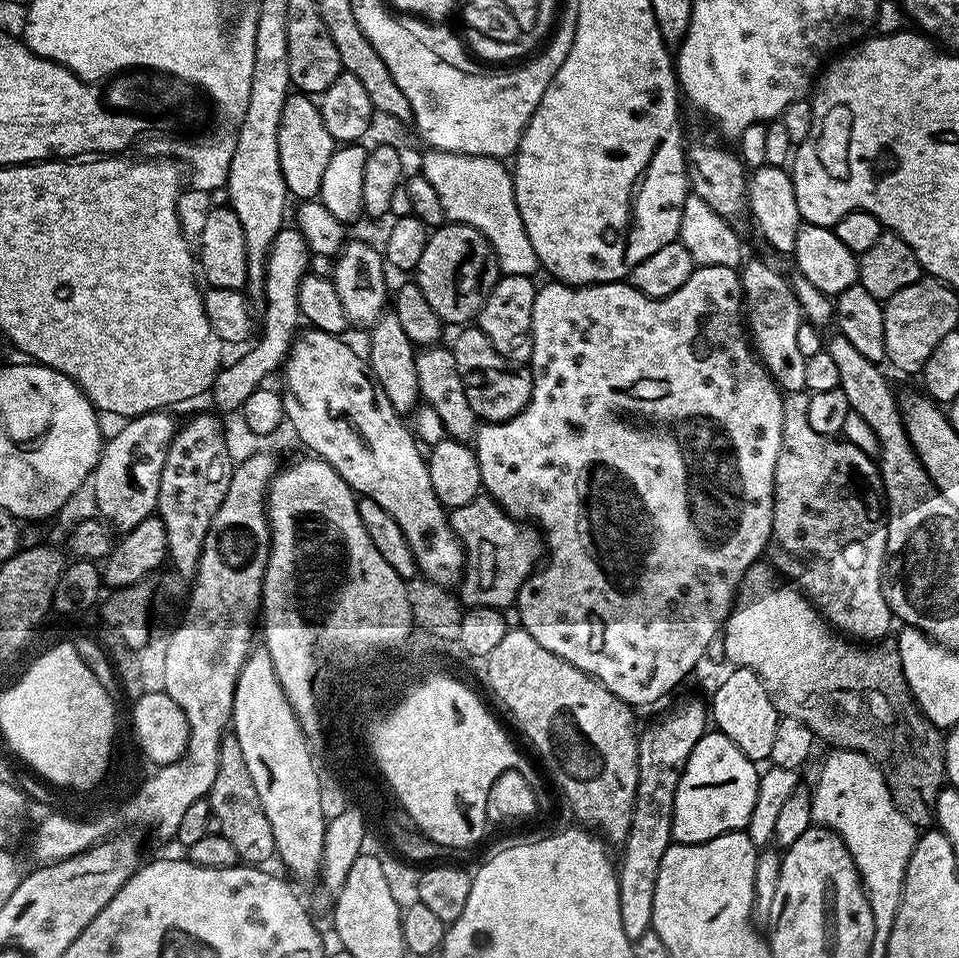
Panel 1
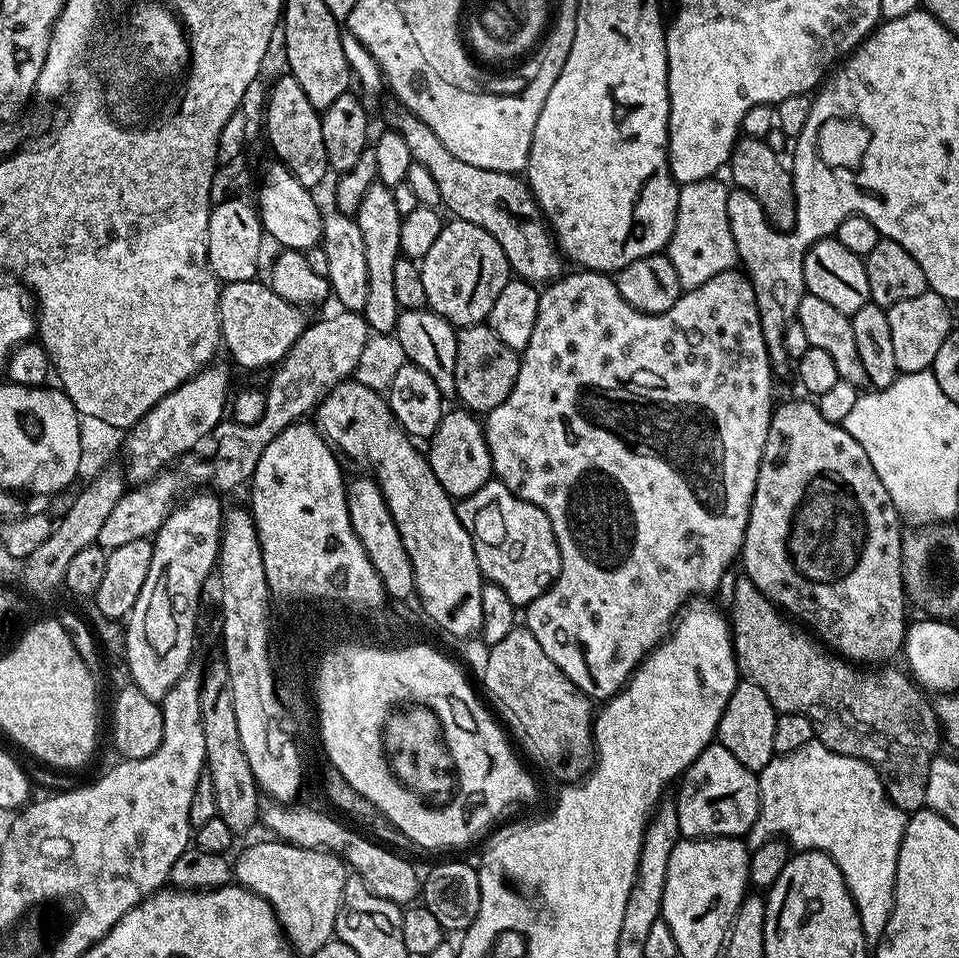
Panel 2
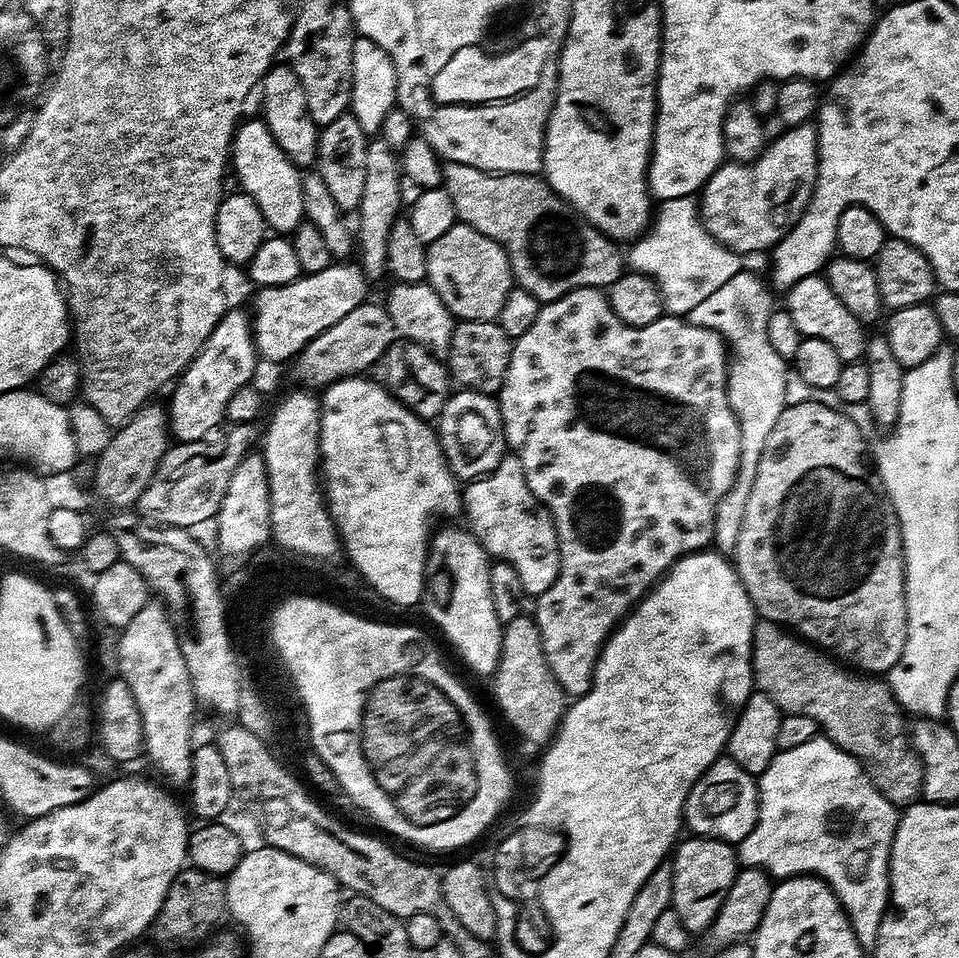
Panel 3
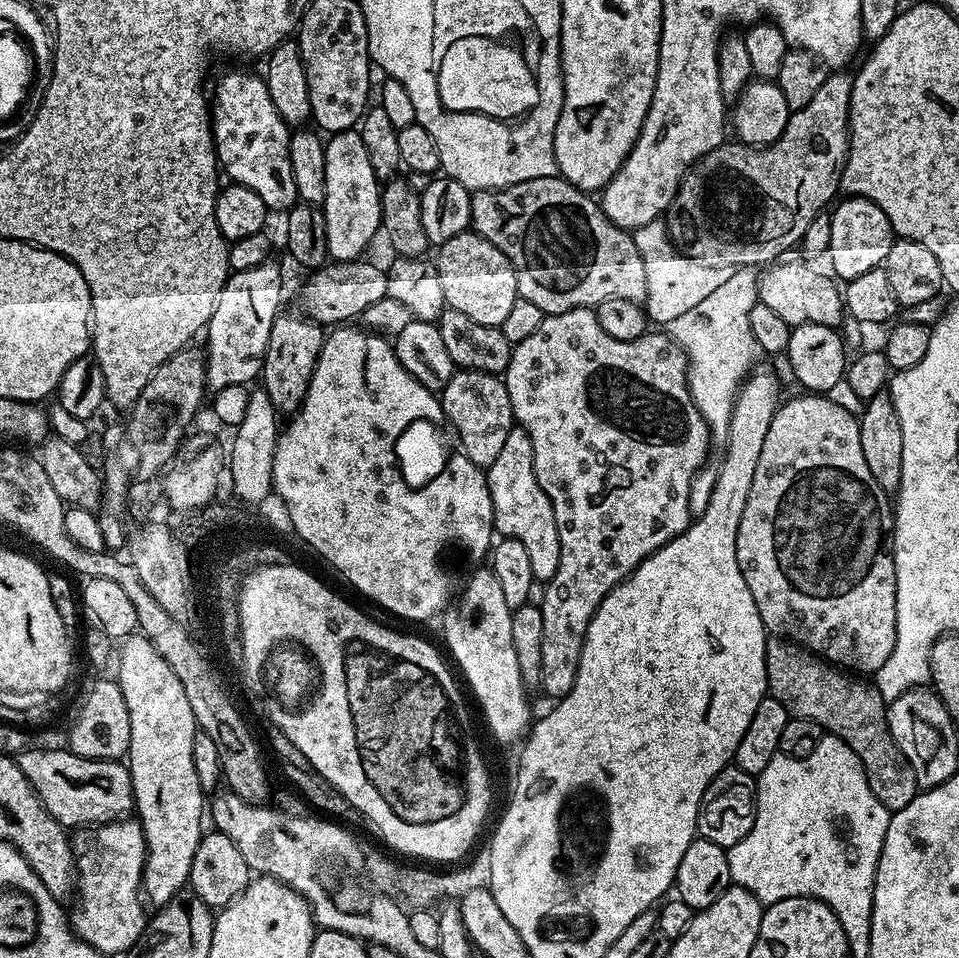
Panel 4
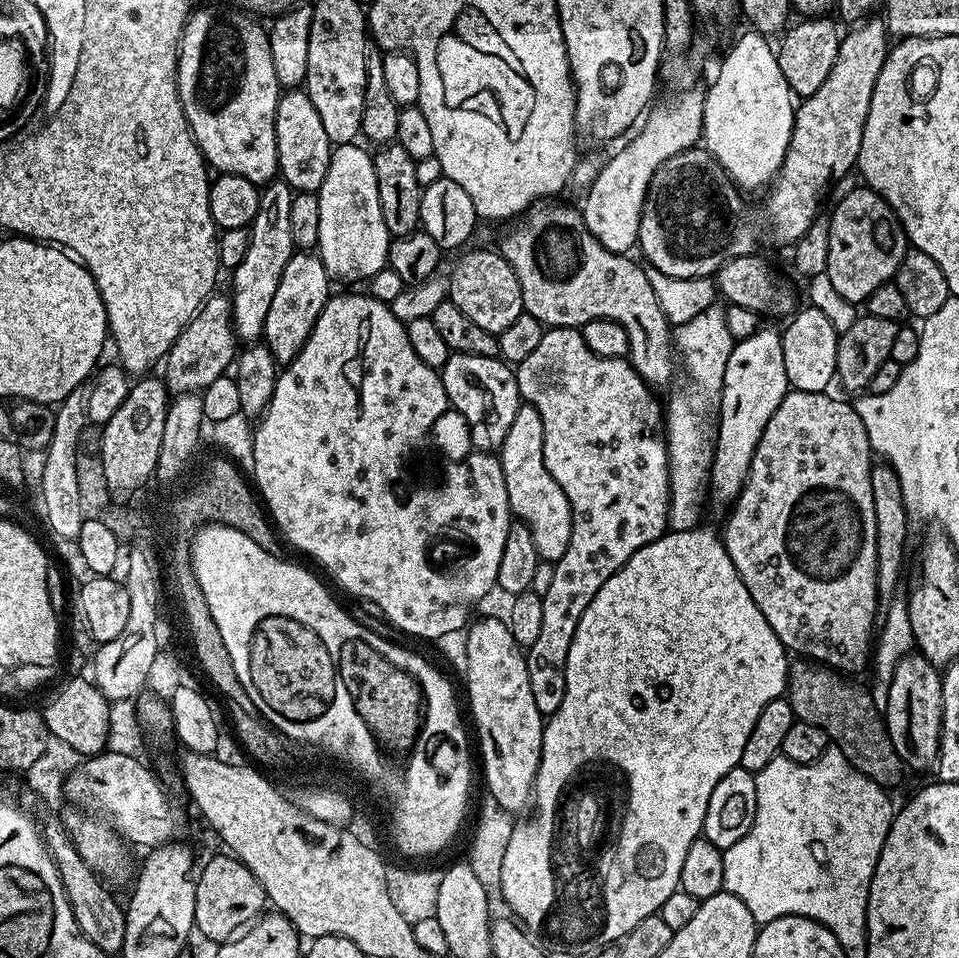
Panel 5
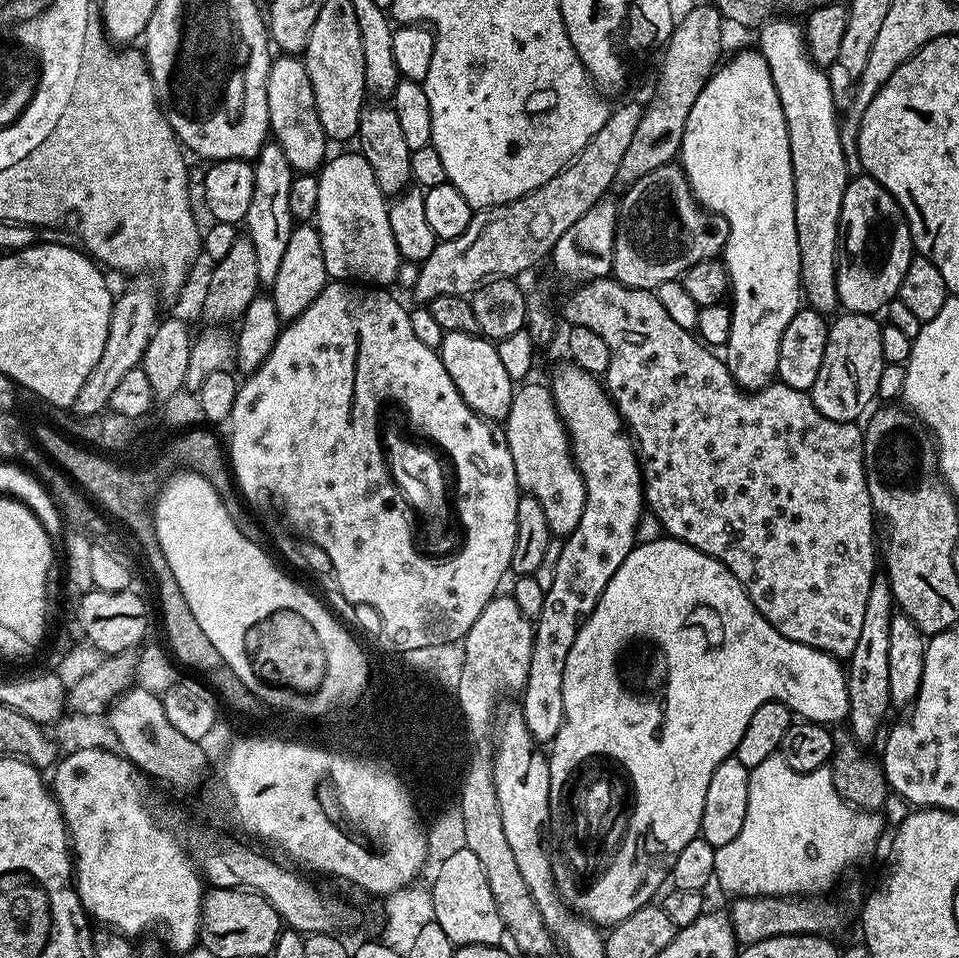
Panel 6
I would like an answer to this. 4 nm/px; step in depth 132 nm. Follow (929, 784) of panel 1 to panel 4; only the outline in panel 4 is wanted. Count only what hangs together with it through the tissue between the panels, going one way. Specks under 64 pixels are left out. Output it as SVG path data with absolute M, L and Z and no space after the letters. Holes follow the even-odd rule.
M787 638L769 639L765 648L766 678L771 696L782 702L792 716L818 722L827 735L846 742L846 746L858 754L870 782L870 790L874 790L878 802L882 802L889 813L910 806L918 791L914 770L890 734L888 709L875 684L841 670Z

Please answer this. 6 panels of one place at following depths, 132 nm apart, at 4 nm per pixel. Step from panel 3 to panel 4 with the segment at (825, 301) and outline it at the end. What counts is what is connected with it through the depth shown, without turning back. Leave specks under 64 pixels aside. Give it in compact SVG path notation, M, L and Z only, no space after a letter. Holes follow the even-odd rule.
M799 259L785 264L771 263L759 273L759 303L770 306L787 324L817 324L818 326L830 326L839 329L846 316L842 288L831 275L823 276L815 272L808 264L803 264Z

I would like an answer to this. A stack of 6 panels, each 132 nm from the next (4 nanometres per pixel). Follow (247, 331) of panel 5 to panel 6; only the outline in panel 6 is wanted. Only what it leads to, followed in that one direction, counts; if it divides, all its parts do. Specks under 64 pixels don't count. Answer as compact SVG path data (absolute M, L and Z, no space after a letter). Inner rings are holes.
M274 142L264 145L264 149L256 155L252 169L254 170L254 194L250 198L246 235L250 242L254 242L260 283L270 286L274 278L278 278L278 266L282 262L282 254L286 254L286 242L290 242L290 234L294 227L290 214L290 182L294 173L290 162L286 162L286 154L282 154L282 146Z

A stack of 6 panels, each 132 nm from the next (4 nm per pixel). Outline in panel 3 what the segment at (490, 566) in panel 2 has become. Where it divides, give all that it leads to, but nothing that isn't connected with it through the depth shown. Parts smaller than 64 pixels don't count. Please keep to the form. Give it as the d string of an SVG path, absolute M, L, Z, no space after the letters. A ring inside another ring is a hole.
M505 455L489 476L473 480L463 489L462 512L468 515L467 527L489 557L514 566L525 593L540 596L558 578L560 547L552 515L528 488L522 462L514 455Z

